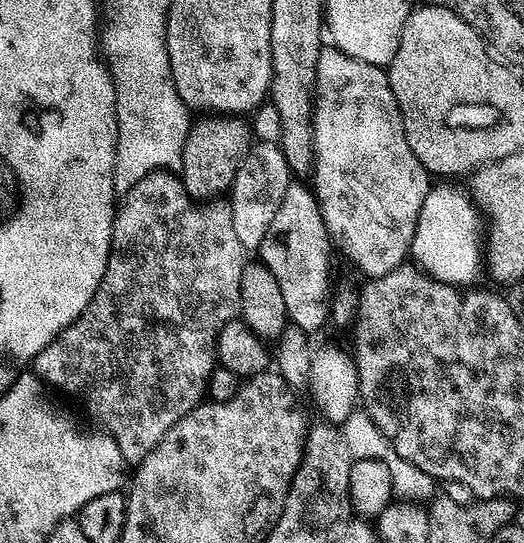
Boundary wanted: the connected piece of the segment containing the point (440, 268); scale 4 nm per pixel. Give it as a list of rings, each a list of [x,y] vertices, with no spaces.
[[[432,185],[431,191],[425,196],[421,216],[417,216],[417,228],[411,241],[410,257],[428,274],[432,274],[434,278],[452,284],[474,283],[471,281],[474,280],[479,266],[481,270],[481,226],[479,230],[481,218],[472,199],[464,191],[463,194],[455,186]]]

